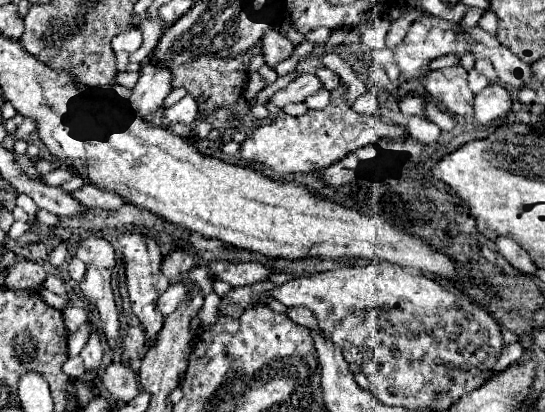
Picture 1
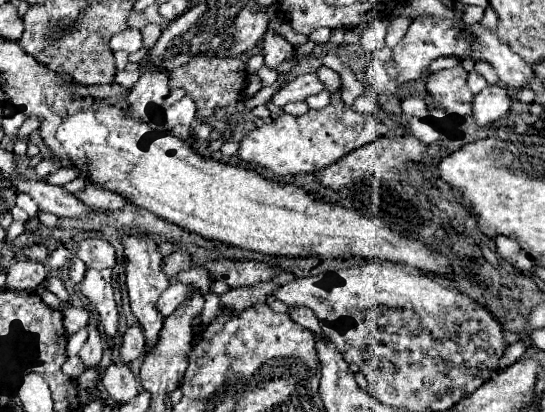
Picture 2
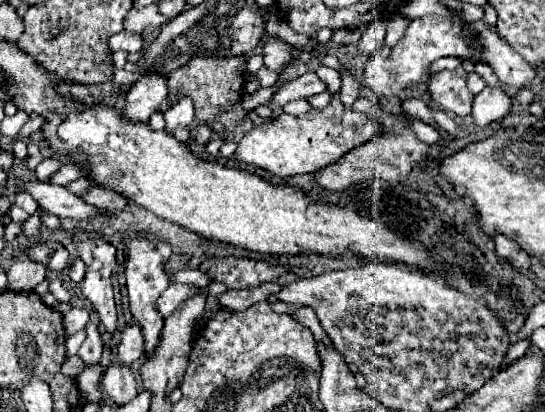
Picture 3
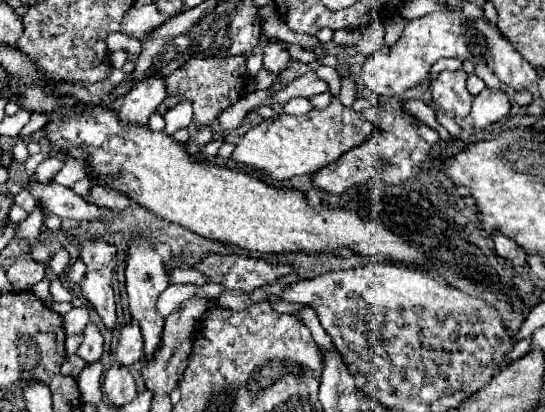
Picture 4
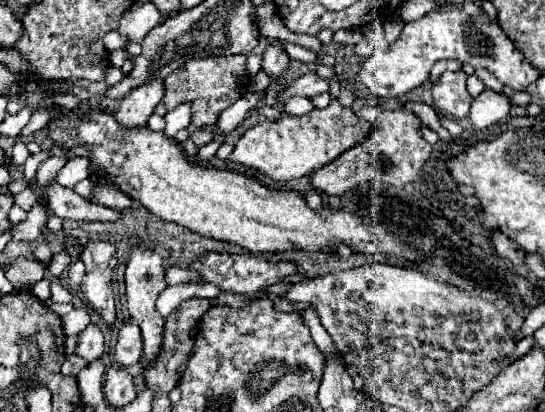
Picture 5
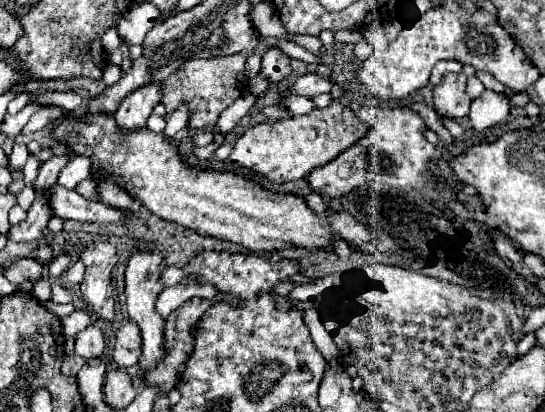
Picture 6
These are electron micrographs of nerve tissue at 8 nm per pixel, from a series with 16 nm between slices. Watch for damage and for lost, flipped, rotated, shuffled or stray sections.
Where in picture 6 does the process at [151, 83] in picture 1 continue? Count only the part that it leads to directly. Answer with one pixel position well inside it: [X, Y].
[133, 113]

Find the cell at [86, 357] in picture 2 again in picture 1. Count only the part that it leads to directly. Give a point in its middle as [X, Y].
[92, 354]

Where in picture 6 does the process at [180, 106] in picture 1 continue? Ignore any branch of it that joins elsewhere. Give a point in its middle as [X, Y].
[180, 120]

